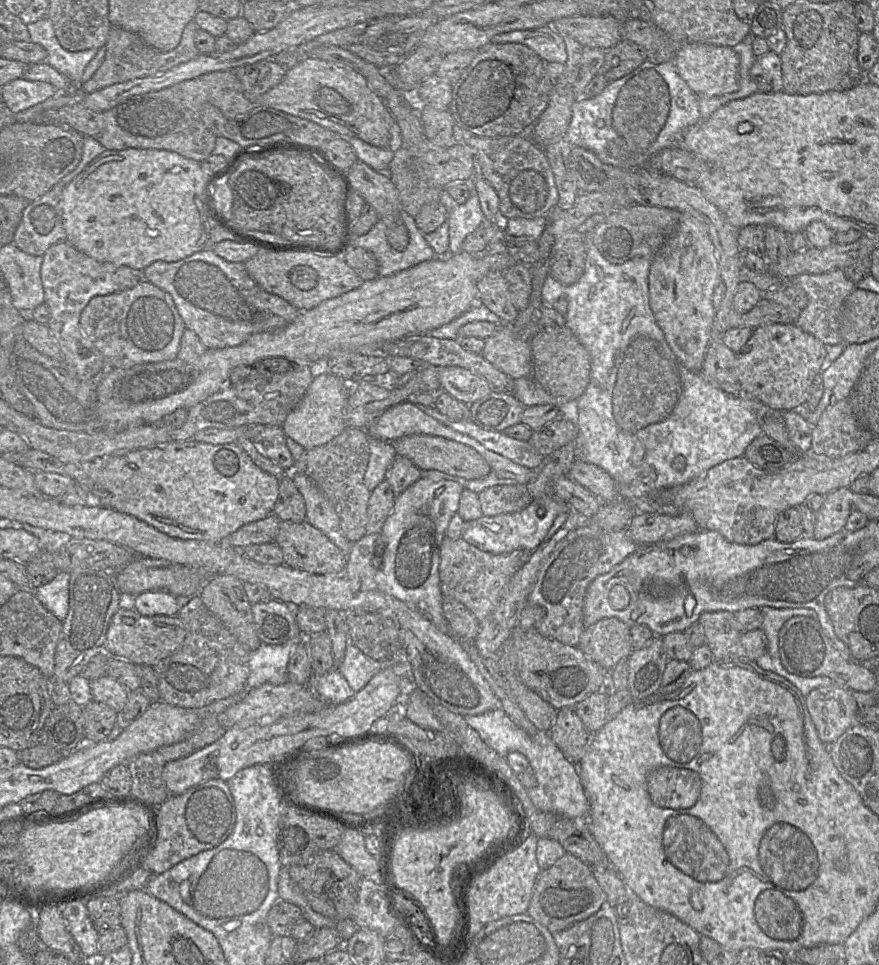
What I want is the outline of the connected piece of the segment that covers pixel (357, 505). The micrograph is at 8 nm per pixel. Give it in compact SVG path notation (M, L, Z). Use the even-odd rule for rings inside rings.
M346 428L341 434L325 445L306 450L300 460L294 464L294 470L288 475L302 473L307 476L328 499L340 520L340 528L345 538L354 543L366 534L367 505L371 491L365 486L364 475L369 462L368 434L364 429Z

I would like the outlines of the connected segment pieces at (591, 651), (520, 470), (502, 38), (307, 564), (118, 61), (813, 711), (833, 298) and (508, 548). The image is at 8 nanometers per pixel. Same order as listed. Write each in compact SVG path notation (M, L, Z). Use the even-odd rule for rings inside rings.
M604 618L584 628L578 648L609 673L633 651L630 626L617 618Z
M481 443L480 446L484 448L483 454L480 455L491 468L490 473L486 477L477 480L465 480L437 470L422 471L422 476L434 481L452 480L462 485L464 489L473 491L477 494L496 485L526 485L533 478L534 470L519 465L512 460L487 449Z
M541 28L516 30L495 35L490 43L521 43L534 50L545 62L567 61L563 38L555 30L541 31Z
M280 521L275 542L282 551L284 564L311 574L344 574L347 555L326 535L308 522L292 523Z
M194 20L190 21L183 30L178 46L171 51L162 52L147 45L136 33L111 26L106 43L106 56L104 61L91 79L79 86L78 89L80 89L80 93L93 93L94 91L116 83L154 76L181 63L194 59L200 54L194 41L195 33L198 28Z
M833 684L806 696L807 709L824 744L831 745L849 728L861 724L853 692L856 691Z
M834 270L822 274L802 274L790 279L792 283L802 288L808 298L807 306L801 311L794 323L797 327L813 335L824 345L843 343L840 334L841 315L845 300L855 290L855 284L850 281L843 270Z
M544 498L513 513L481 516L464 522L461 538L478 549L491 554L528 553L534 551L545 538L555 518L564 510L564 503L557 498Z

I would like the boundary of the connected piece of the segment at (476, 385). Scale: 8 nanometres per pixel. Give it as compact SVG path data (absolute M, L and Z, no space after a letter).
M440 367L438 373L441 389L467 405L471 405L494 391L484 378L461 367Z

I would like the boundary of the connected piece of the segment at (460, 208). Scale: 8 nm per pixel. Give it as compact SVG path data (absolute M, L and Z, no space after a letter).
M475 189L466 202L457 204L448 212L450 254L461 251L466 236L474 232L484 221L485 216L480 206L478 193Z

